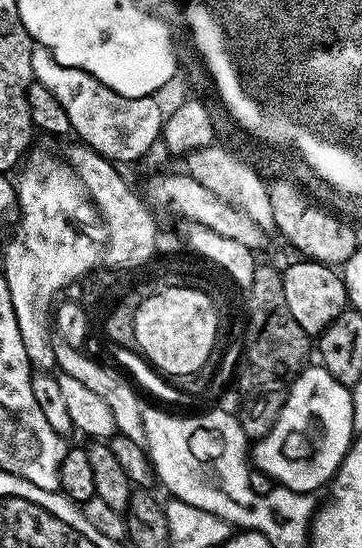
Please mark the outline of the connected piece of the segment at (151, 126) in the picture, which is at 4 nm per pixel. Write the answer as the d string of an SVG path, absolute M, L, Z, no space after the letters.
M44 46L32 47L32 76L52 93L55 105L64 109L61 111L63 117L70 120L72 134L112 163L136 162L155 142L161 141L164 119L152 96L122 96L106 88L106 84L99 82L90 72L58 64Z

